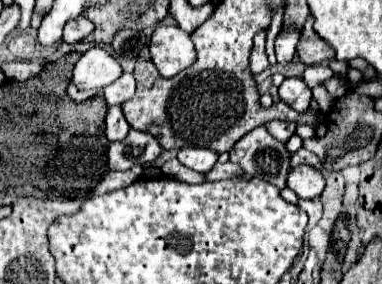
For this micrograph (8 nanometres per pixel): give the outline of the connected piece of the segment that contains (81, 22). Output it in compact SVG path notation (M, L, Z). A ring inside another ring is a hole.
M76 17L70 19L64 27L64 41L66 43L78 43L80 39L84 39L86 35L90 35L94 31L94 23L90 23L86 17Z

